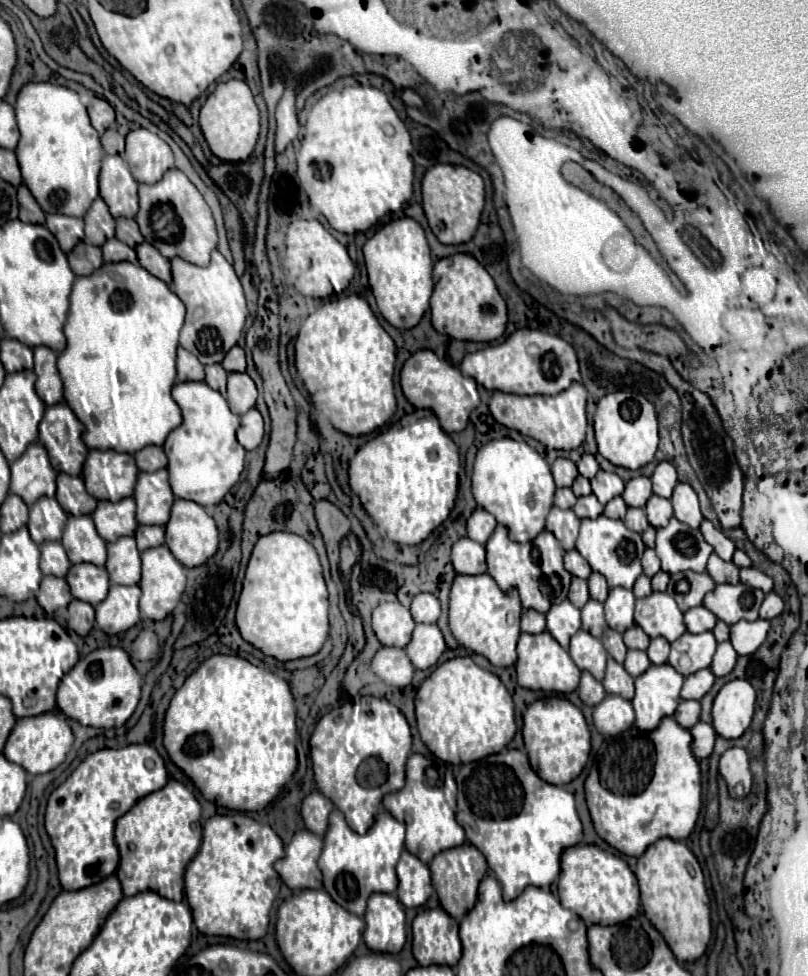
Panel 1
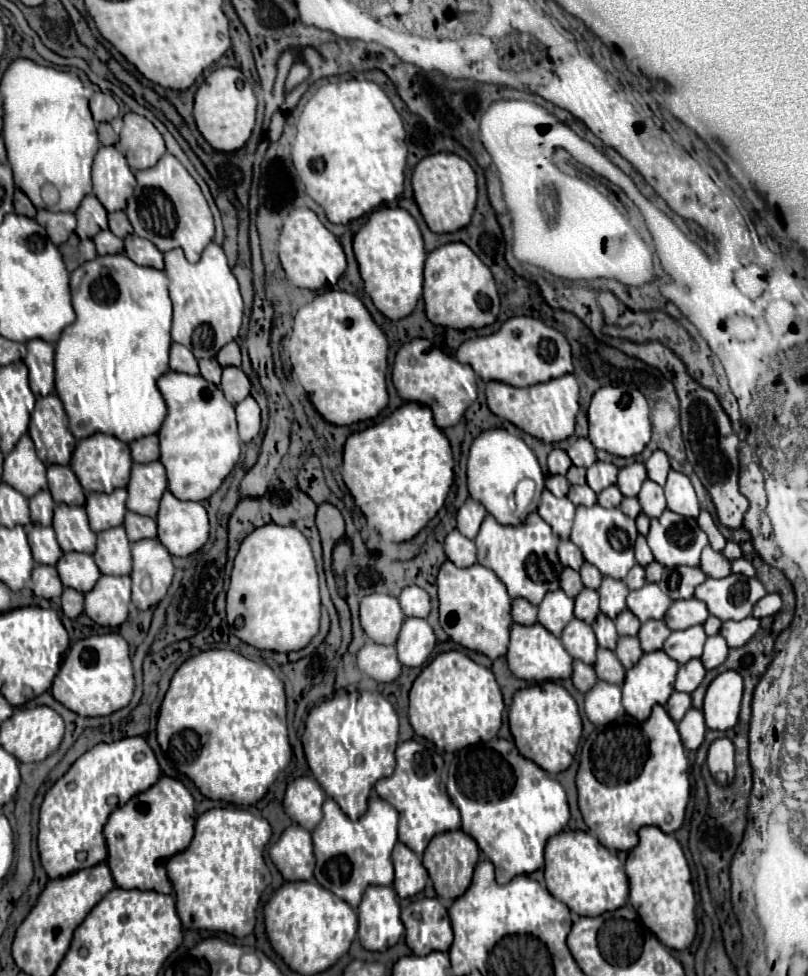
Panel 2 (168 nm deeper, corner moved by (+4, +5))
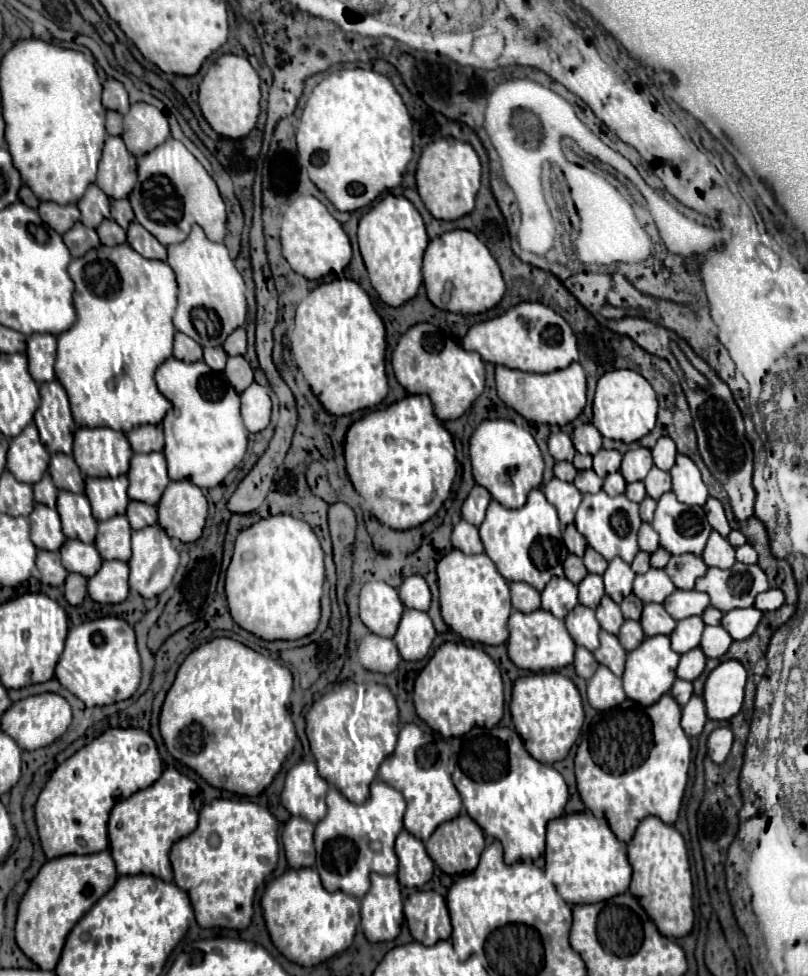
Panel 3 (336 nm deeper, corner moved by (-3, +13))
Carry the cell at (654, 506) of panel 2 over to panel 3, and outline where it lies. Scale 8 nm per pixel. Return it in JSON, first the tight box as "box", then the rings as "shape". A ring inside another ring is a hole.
{"box":[644,467,672,499],"shape":[[[652,467],[650,473],[644,479],[646,485],[646,493],[652,499],[660,499],[666,491],[672,489],[672,481],[670,481],[670,473],[668,471],[660,471],[658,467]]]}

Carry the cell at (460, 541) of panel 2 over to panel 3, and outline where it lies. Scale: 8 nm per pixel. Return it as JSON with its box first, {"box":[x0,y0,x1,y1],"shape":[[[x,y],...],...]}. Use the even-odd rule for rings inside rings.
{"box":[452,521,484,555],"shape":[[[460,521],[454,531],[452,531],[452,545],[456,549],[460,549],[466,555],[474,555],[474,553],[484,553],[484,545],[480,541],[478,535],[478,527],[470,525],[468,521]]]}

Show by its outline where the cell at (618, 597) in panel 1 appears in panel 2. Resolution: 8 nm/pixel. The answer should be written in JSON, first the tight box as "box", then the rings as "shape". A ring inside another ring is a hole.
{"box":[597,577,629,621],"shape":[[[603,577],[603,583],[601,587],[597,589],[599,597],[601,597],[601,613],[605,613],[611,621],[617,619],[617,615],[627,609],[627,595],[629,595],[629,589],[625,587],[623,581],[619,579],[613,579],[613,577]]]}

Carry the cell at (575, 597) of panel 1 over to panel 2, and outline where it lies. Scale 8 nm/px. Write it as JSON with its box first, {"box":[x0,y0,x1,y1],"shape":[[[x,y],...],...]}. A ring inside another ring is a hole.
{"box":[561,567,583,597],"shape":[[[565,567],[565,571],[561,573],[561,589],[569,595],[569,597],[577,597],[583,589],[583,581],[581,575],[569,567]]]}

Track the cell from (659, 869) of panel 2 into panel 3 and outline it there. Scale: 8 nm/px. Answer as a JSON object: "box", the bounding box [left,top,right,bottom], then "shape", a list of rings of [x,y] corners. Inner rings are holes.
{"box":[628,815,694,939],"shape":[[[650,815],[640,821],[632,841],[628,843],[628,863],[632,867],[630,893],[638,899],[658,931],[668,939],[678,939],[690,933],[694,923],[692,909],[692,875],[688,863],[688,849],[682,835]]]}

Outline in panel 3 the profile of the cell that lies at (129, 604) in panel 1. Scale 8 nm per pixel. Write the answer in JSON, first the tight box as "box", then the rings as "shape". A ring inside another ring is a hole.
{"box":[88,561,128,603],"shape":[[[102,561],[98,573],[88,579],[88,595],[96,603],[122,603],[128,597],[128,573],[124,561]]]}

